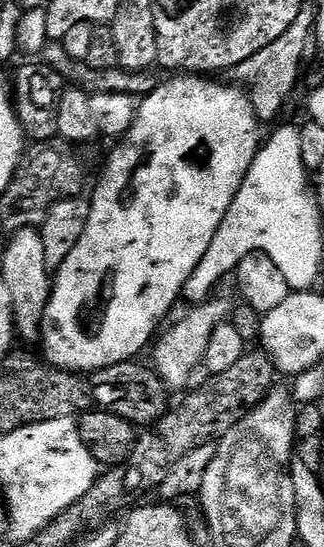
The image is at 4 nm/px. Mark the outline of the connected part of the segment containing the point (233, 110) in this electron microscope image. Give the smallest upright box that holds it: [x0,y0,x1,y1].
[39,74,263,372]

